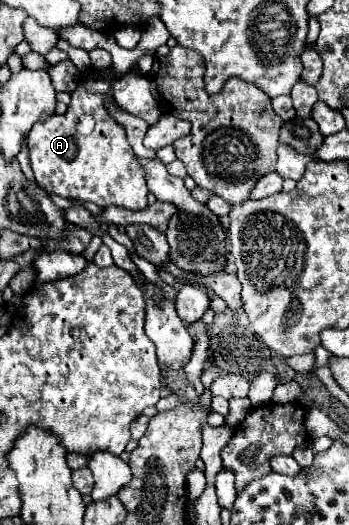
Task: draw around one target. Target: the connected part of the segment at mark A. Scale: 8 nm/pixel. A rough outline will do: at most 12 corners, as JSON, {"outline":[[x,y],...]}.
{"outline":[[104,98],[32,126],[48,194],[142,210],[144,172]]}

